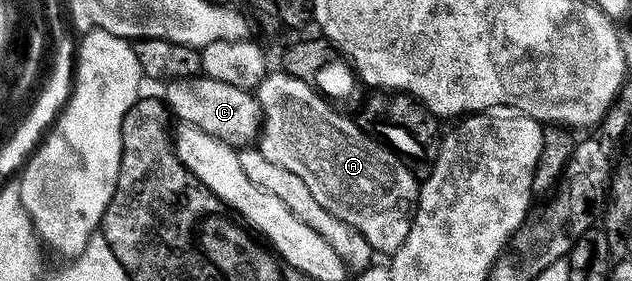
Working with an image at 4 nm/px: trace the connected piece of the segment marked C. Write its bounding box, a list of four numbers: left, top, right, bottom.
[162,76,261,148]

